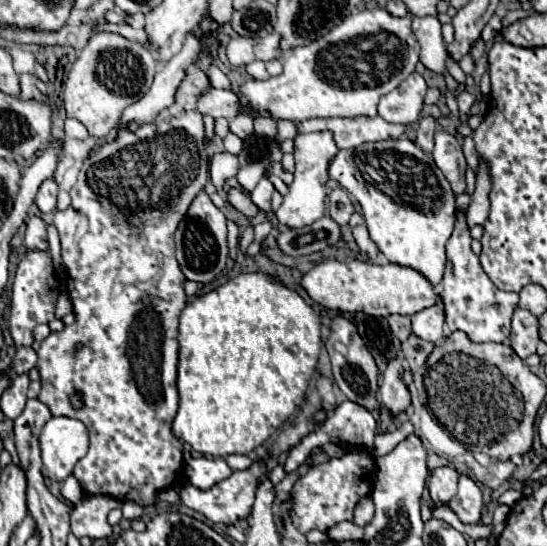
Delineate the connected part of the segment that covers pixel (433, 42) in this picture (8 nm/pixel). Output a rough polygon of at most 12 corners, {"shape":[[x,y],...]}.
{"shape":[[414,16],[412,32],[420,62],[446,76],[457,98],[458,83],[446,72],[446,44],[436,16]]}

